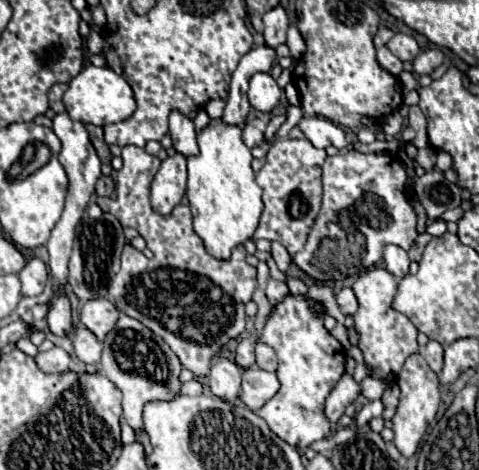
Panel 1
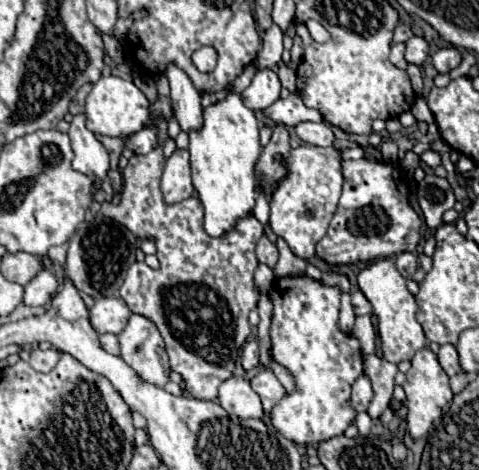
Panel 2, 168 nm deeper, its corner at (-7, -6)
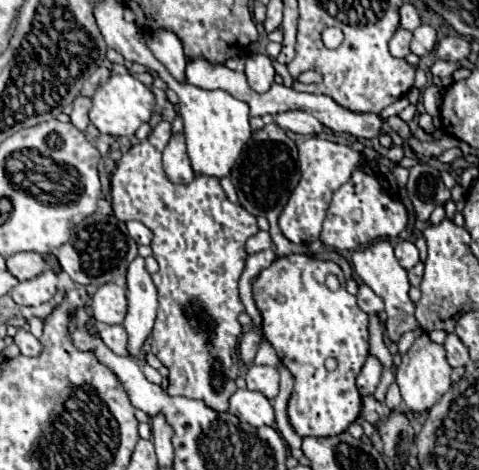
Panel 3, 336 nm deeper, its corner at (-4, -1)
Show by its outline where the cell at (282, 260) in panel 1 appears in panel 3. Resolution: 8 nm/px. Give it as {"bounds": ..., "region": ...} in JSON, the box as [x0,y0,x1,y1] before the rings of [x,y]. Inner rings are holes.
{"bounds":[230,123,306,257],"region":[[[270,123],[262,131],[256,131],[252,139],[248,141],[248,147],[244,147],[240,159],[236,161],[236,167],[232,169],[230,179],[236,187],[238,199],[240,195],[244,195],[244,207],[248,211],[266,211],[264,215],[270,223],[270,237],[276,247],[276,257],[292,255],[292,253],[306,253],[304,245],[290,243],[278,227],[278,215],[284,209],[284,203],[288,201],[292,187],[296,187],[296,183],[300,181],[298,149],[282,127],[278,127],[276,123]]]}

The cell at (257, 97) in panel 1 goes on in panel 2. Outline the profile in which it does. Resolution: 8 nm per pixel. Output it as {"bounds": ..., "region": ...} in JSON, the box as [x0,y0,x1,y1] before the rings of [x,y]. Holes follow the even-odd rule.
{"bounds":[241,68,281,110],"region":[[[263,68],[257,70],[251,86],[241,92],[241,98],[247,108],[263,110],[271,106],[275,100],[279,100],[279,92],[281,92],[281,82],[277,74],[271,68]]]}

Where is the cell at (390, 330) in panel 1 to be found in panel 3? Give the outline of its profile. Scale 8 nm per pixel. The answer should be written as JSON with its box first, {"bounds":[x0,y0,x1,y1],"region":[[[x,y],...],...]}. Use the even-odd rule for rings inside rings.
{"bounds":[352,241,418,343],"region":[[[378,241],[378,243],[372,243],[368,245],[366,249],[360,249],[352,255],[352,267],[356,271],[356,275],[378,295],[382,297],[384,301],[384,311],[388,315],[386,319],[386,331],[388,331],[388,337],[398,343],[400,337],[408,331],[414,331],[418,327],[416,323],[416,317],[414,317],[414,309],[416,305],[412,303],[412,299],[408,297],[408,277],[406,277],[406,271],[400,267],[398,259],[394,257],[394,249],[390,245],[390,241]]]}

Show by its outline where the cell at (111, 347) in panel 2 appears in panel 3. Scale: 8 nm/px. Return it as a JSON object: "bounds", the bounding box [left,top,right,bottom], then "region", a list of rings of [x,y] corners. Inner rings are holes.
{"bounds":[98,325,128,357],"region":[[[100,325],[98,331],[100,331],[102,341],[104,341],[116,355],[122,355],[122,357],[128,355],[128,351],[126,351],[126,341],[128,341],[128,337],[126,337],[126,331],[124,331],[122,325]]]}

